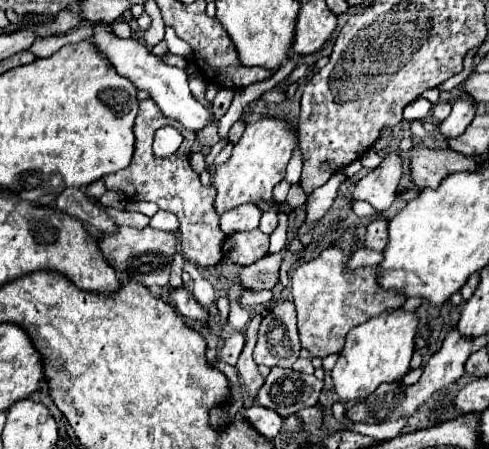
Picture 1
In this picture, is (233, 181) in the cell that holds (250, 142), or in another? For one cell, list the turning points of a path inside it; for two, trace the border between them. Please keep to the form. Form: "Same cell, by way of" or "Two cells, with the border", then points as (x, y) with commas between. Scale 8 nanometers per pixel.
Same cell, by way of (243, 147), (242, 169)

